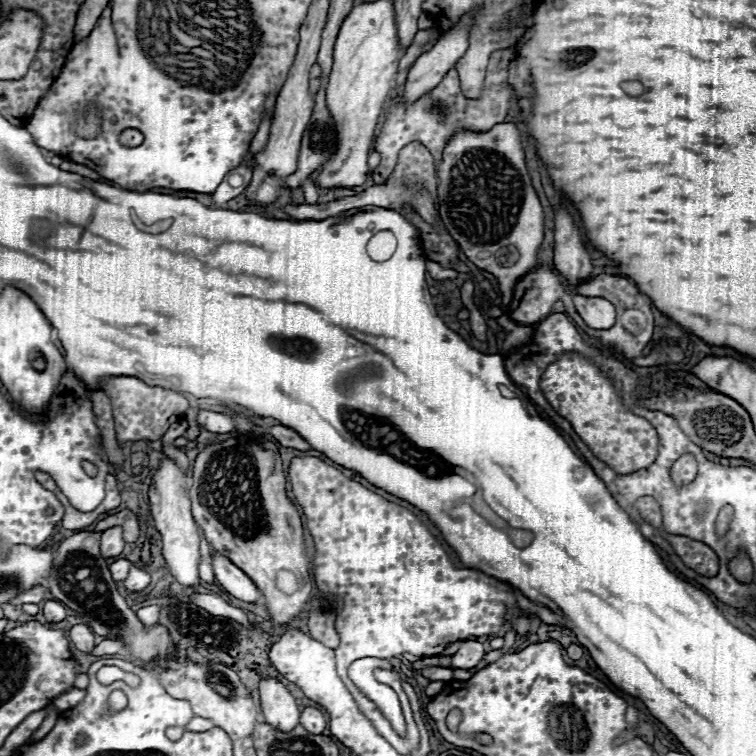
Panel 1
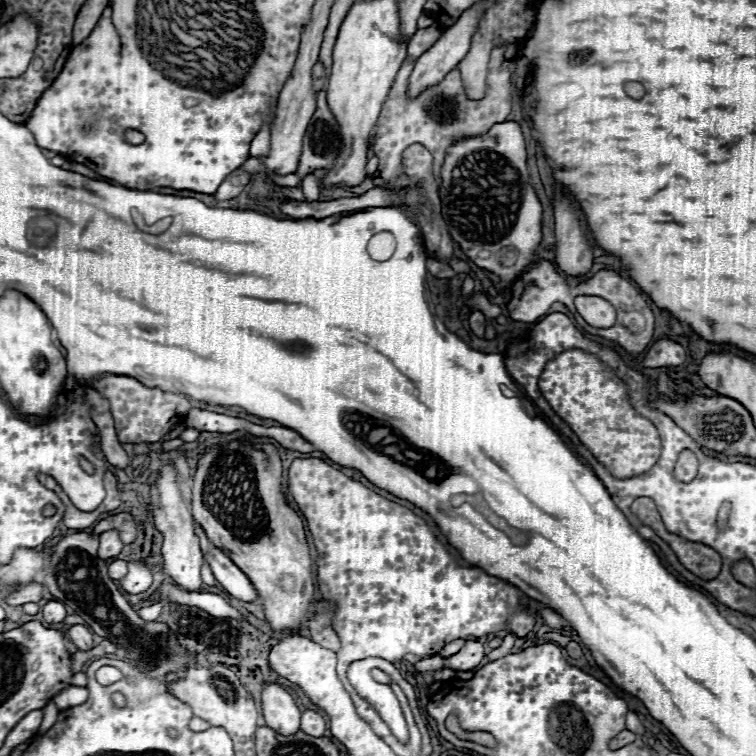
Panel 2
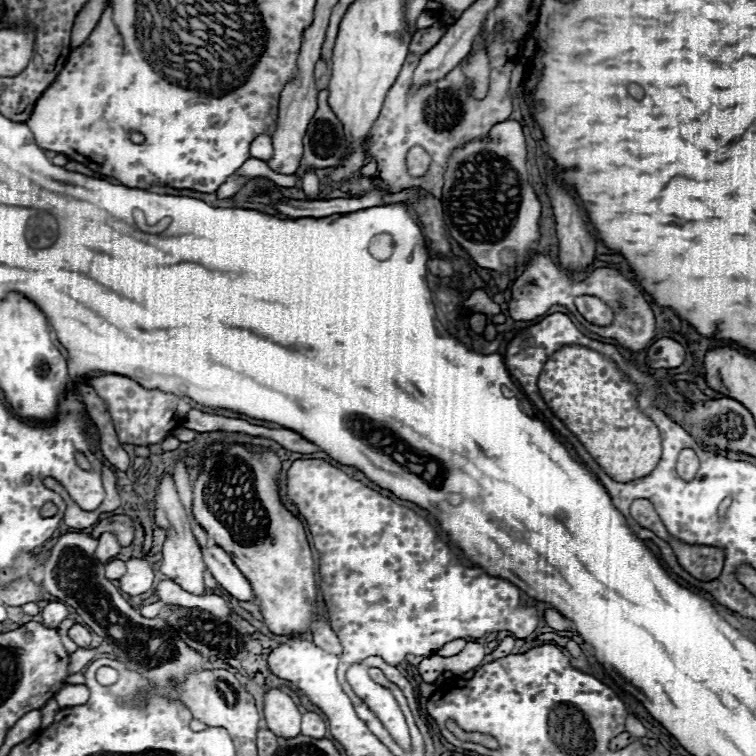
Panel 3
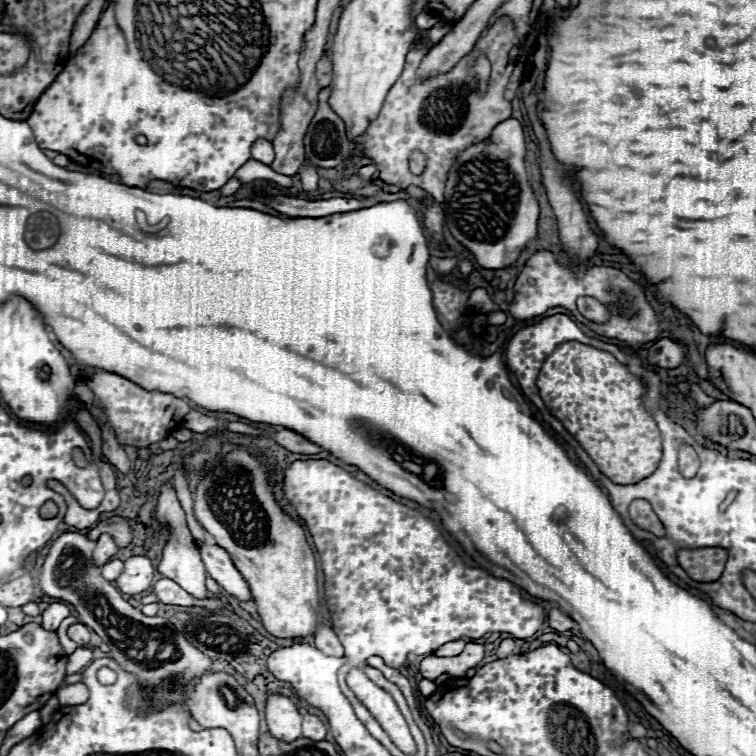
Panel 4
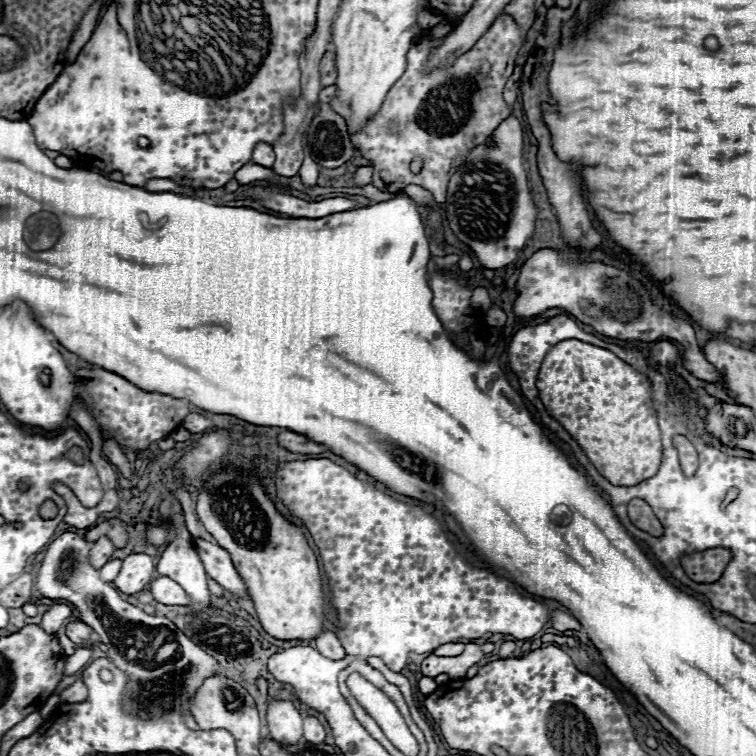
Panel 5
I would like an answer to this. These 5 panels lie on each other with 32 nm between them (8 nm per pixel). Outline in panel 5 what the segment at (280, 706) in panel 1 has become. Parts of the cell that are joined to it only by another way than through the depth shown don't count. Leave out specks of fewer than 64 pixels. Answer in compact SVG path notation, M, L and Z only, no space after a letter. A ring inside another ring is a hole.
M270 700L266 720L276 742L292 744L302 738L302 716L290 700Z

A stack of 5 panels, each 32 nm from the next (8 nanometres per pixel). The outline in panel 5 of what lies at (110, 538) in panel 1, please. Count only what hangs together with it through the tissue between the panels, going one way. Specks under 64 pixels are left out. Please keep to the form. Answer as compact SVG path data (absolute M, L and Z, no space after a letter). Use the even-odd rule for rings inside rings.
M102 536L102 538L94 544L94 548L92 548L92 552L90 552L90 562L92 562L92 566L102 568L102 566L110 560L110 556L112 556L114 550L116 550L116 548L114 548L114 544L110 542L110 538Z

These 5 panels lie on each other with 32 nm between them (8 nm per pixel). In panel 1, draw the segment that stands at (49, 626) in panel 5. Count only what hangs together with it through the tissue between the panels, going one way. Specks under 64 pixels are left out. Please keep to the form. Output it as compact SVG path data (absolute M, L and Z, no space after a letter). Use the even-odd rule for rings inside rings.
M48 600L44 604L42 612L44 612L44 618L48 622L62 622L66 618L66 606L62 602L58 602L58 600Z

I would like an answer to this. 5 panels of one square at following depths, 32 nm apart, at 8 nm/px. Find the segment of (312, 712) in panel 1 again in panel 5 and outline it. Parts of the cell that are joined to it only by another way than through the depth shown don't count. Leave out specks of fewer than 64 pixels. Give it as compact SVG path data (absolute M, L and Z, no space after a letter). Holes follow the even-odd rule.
M306 716L304 718L304 738L308 742L324 742L324 736L326 736L326 730L320 724L320 720L314 716Z

